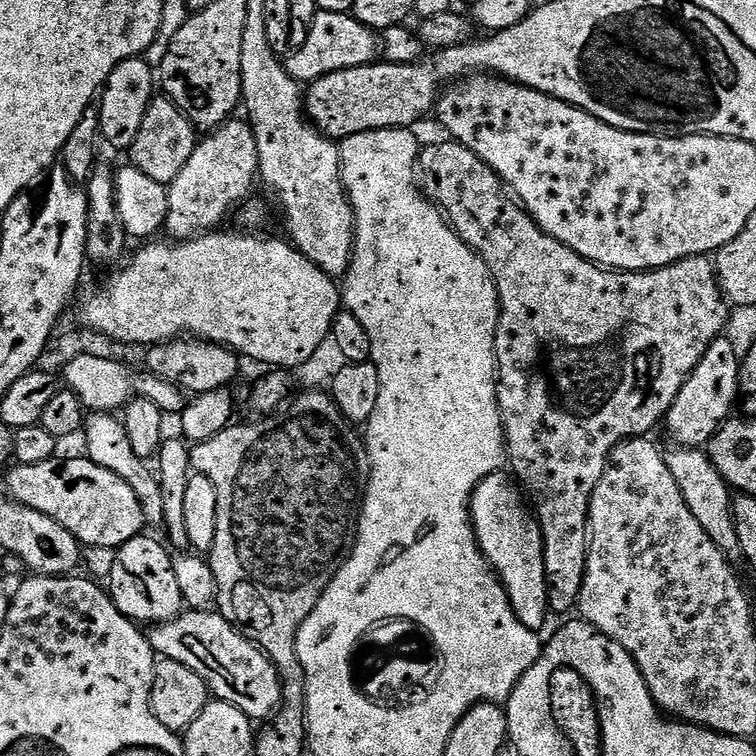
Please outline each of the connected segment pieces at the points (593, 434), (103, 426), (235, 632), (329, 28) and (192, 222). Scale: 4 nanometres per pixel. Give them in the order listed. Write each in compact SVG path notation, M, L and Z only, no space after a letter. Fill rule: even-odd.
M455 142L448 144L432 144L423 149L418 161L418 172L422 177L422 191L433 204L439 206L452 229L459 234L462 242L470 246L486 262L490 274L496 283L500 299L500 321L496 327L496 367L498 383L496 385L496 401L504 418L504 440L506 443L506 460L510 472L518 481L519 487L526 493L540 529L544 535L544 565L548 587L554 593L549 595L548 606L553 613L568 612L577 607L580 591L586 578L586 562L588 561L588 511L594 490L598 482L602 482L602 474L608 469L612 451L624 440L644 438L656 423L663 421L672 409L674 398L678 398L678 390L687 382L688 376L698 366L699 360L706 354L707 348L725 331L730 305L720 290L716 280L715 263L708 256L691 256L679 260L665 268L654 268L650 272L618 272L601 268L582 258L570 246L550 238L536 225L536 219L528 213L509 193L506 185L494 169L478 154L466 146Z
M110 412L91 413L82 429L83 436L84 444L88 447L87 459L93 460L98 466L102 466L114 474L118 474L118 478L122 478L136 491L136 495L140 498L140 505L144 507L149 525L163 525L164 499L160 489L160 477L149 461L143 460L138 454L134 454L134 446L130 444L130 434L124 429L123 419Z
M185 610L173 620L165 624L153 624L146 632L150 646L157 657L174 662L182 662L182 666L190 666L198 678L208 683L209 693L217 700L230 702L230 706L238 706L242 714L246 714L253 722L267 722L281 711L284 698L284 685L280 683L278 670L272 665L272 659L251 640L247 640L236 625L231 624L216 610Z
M317 11L306 34L306 42L302 42L297 52L287 57L286 67L295 80L307 86L318 78L334 74L338 70L350 70L377 63L381 52L382 44L377 33L362 22L358 22L355 16L347 12Z
M233 118L211 129L208 136L197 143L190 162L182 174L168 185L170 210L166 232L173 241L190 240L206 232L219 229L228 215L235 213L253 195L252 187L258 184L260 155L252 125L240 118Z

